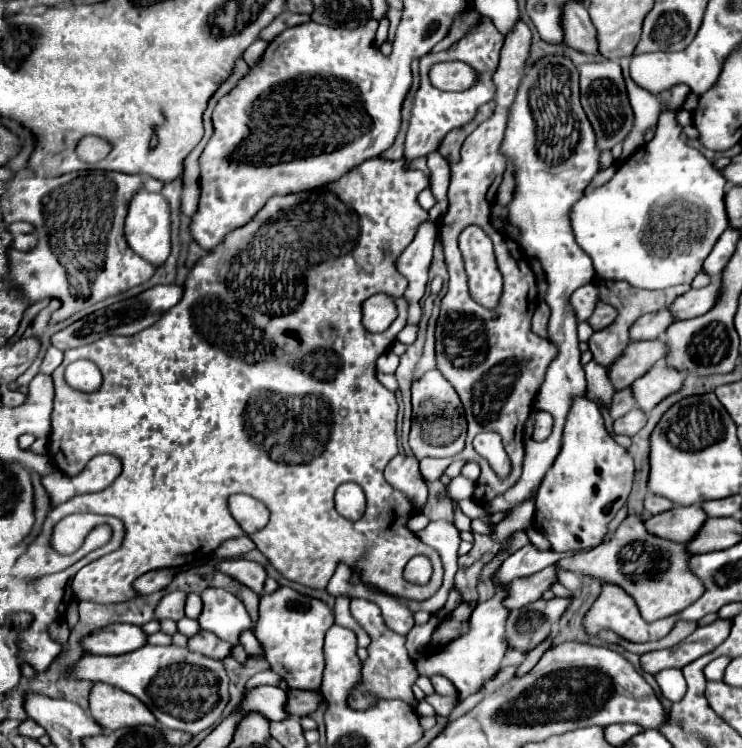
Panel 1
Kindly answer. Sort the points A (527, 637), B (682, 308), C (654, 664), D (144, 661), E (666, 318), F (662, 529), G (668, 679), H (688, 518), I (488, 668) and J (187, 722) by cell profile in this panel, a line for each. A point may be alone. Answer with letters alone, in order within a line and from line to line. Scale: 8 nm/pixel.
A
B
C
D J
E
F H
G
I

